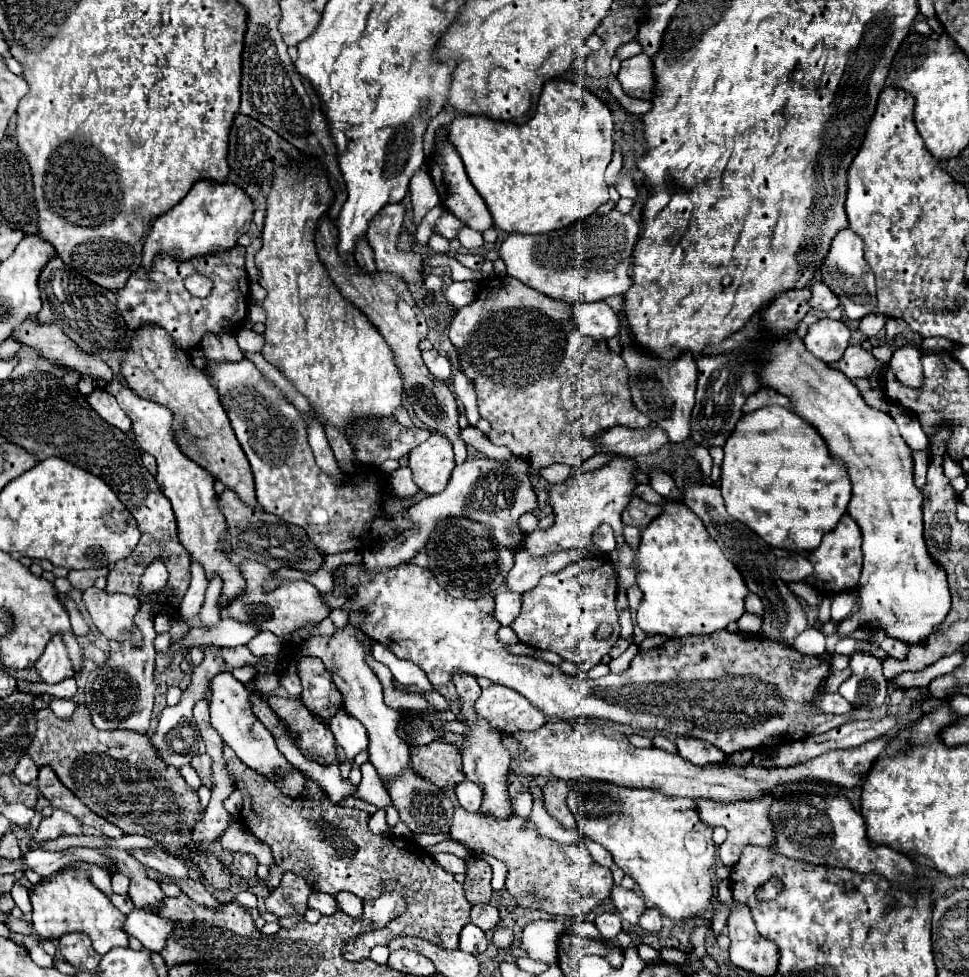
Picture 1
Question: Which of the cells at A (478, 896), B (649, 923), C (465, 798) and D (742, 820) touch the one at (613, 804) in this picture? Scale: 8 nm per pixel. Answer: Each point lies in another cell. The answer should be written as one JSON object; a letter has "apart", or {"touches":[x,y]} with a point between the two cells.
{"A":"apart","B":{"touches":[656,909]},"C":"apart","D":{"touches":[700,816]}}

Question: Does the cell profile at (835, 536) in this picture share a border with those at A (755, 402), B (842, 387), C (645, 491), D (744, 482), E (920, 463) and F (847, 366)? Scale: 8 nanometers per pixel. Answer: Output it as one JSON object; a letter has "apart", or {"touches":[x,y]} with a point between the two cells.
{"A":"apart","B":{"touches":[861,546]},"C":"apart","D":{"touches":[828,532]},"E":"apart","F":"apart"}

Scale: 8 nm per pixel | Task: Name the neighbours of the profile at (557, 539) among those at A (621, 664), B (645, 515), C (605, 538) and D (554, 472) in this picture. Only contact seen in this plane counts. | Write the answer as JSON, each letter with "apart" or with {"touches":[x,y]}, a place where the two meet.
{"A":"apart","B":{"touches":[625,509]},"C":{"touches":[611,528]},"D":{"touches":[565,479]}}

